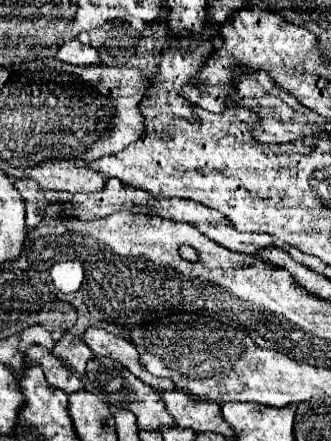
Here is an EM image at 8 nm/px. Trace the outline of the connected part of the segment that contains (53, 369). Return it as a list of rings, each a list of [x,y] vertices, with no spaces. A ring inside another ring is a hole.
[[[29,345],[25,355],[43,367],[43,373],[51,387],[63,389],[65,393],[75,393],[75,391],[83,389],[83,383],[77,377],[77,373],[73,373],[69,367],[65,367],[63,361],[57,359],[51,351],[39,349],[39,345]]]

